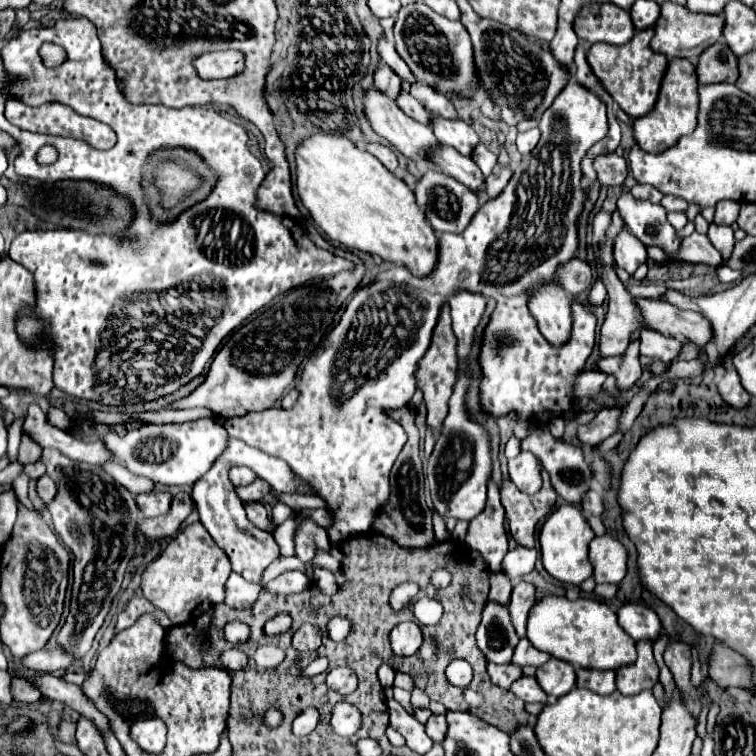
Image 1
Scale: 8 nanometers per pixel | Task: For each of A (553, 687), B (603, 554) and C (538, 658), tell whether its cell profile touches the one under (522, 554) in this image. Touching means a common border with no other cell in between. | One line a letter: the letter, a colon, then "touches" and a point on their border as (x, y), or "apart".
A: apart
B: apart
C: apart

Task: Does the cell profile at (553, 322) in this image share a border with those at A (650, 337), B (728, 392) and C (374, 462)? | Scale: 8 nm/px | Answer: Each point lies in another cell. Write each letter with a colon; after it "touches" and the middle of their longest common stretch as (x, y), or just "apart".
A: apart
B: apart
C: touches (536, 320)

